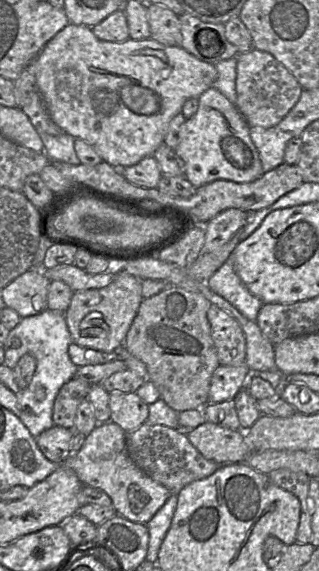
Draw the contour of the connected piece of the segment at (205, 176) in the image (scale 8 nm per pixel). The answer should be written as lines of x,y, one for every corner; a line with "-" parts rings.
213,86
198,97
198,110
181,127
180,141
174,151
184,162
184,176
196,188
215,180
252,182
264,174
250,137
250,126
237,107

